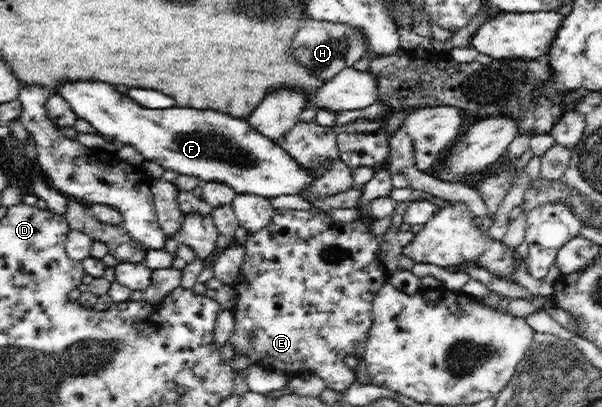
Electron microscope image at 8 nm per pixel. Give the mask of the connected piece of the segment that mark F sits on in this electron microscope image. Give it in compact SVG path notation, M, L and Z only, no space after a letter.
M65 82L54 89L56 94L70 105L73 113L96 128L96 133L116 142L131 144L139 151L145 160L157 162L164 169L196 176L202 183L221 182L227 184L238 194L254 194L265 198L281 194L293 194L309 176L301 172L302 166L291 158L278 143L257 132L245 119L239 119L221 112L182 108L180 106L160 109L149 109L139 105L129 95L118 92L111 84L101 82Z

